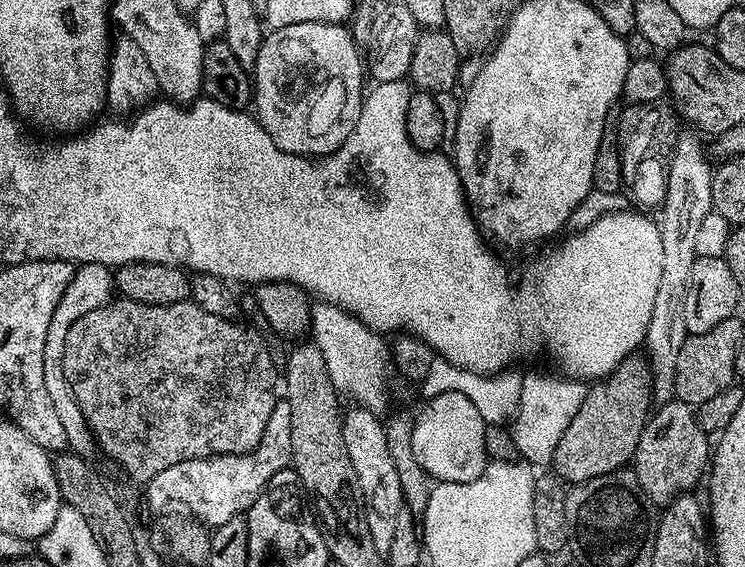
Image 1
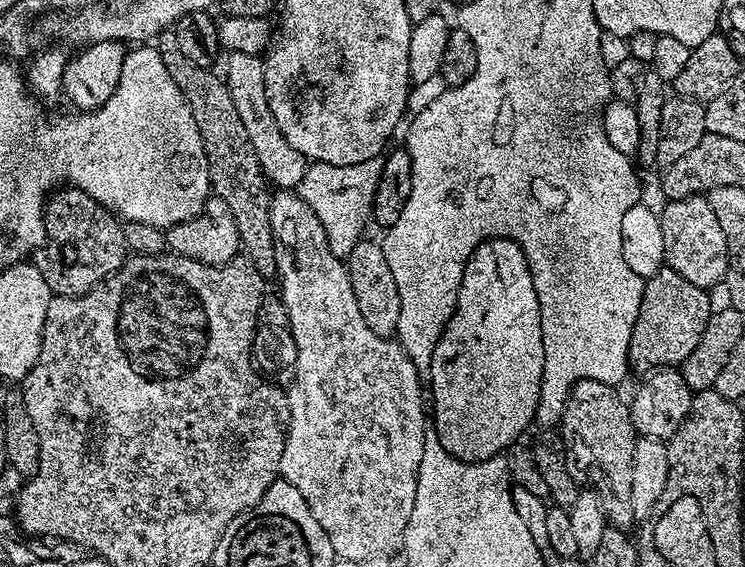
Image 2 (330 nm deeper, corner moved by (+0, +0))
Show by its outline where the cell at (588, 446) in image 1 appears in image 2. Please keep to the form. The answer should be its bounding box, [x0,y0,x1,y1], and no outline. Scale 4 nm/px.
[628,266,714,374]

